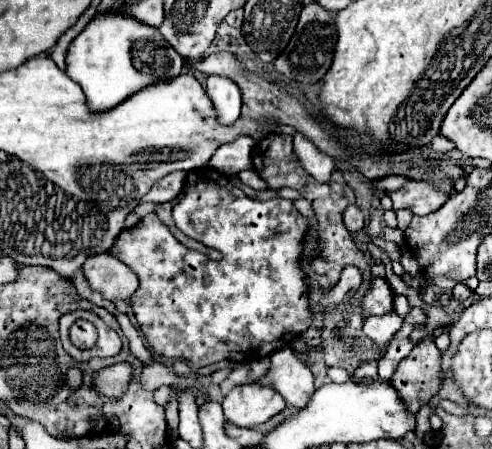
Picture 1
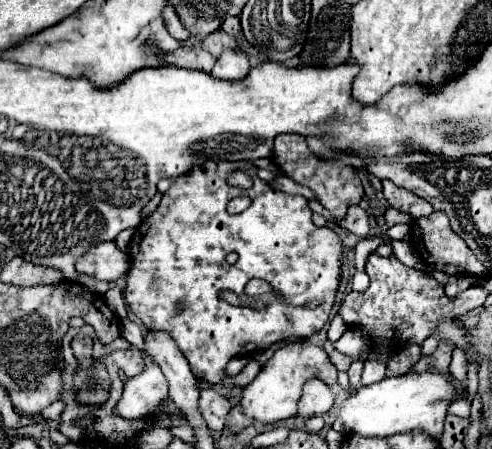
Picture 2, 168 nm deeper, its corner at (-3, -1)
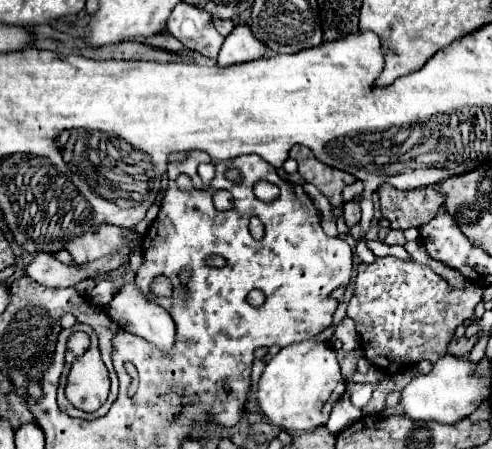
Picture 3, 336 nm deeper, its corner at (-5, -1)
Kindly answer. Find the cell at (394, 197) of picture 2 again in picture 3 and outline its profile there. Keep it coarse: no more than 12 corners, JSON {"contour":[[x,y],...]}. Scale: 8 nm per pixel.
{"contour":[[378,188],[390,228],[420,228],[440,210],[434,188]]}

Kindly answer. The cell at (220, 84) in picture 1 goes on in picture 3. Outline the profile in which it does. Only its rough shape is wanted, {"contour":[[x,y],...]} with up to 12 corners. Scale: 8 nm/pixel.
{"contour":[[236,26],[224,40],[218,66],[264,56],[248,26]]}

